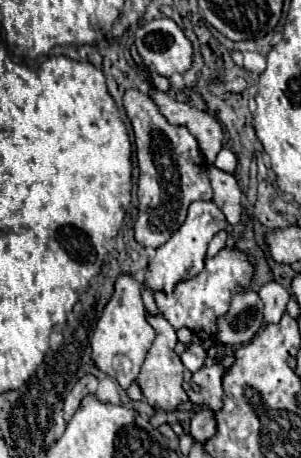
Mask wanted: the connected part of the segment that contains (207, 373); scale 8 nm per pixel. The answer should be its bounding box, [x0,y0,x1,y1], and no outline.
[186,364,226,412]

